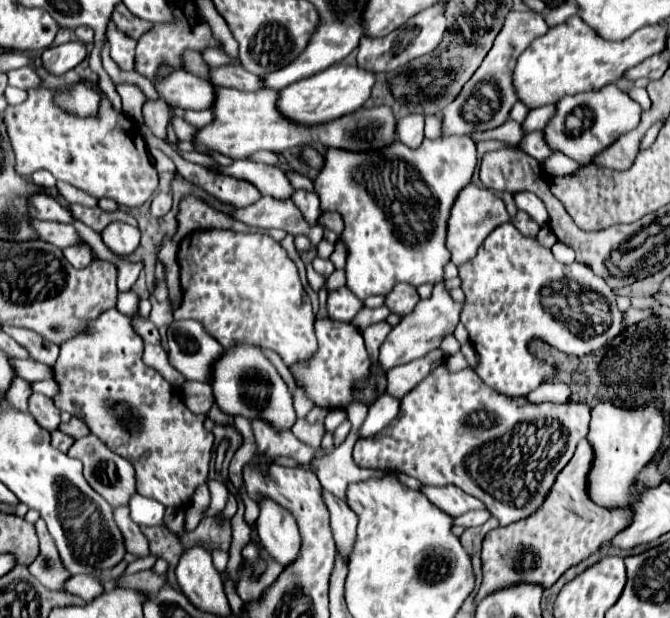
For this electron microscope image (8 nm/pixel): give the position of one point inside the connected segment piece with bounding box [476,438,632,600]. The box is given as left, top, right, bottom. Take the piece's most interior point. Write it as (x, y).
(569, 527)

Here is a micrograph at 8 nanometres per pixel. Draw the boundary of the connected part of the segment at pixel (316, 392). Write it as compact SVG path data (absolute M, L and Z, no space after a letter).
M318 318L314 328L318 336L318 352L306 366L294 366L294 374L298 376L300 386L306 390L308 398L316 406L350 403L354 395L353 383L365 380L372 365L362 334L350 322L338 322L330 318Z

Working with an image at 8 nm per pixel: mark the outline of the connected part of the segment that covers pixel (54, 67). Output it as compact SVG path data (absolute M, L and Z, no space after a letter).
M76 40L44 50L42 64L50 74L66 74L68 70L76 68L86 56L88 56L86 46Z

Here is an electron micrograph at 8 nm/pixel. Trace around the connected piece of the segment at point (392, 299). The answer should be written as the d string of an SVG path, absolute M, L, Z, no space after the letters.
M396 284L388 294L386 294L386 300L384 300L384 306L392 312L392 314L398 314L400 318L408 316L414 312L416 304L418 304L420 296L416 292L414 286L410 284Z

